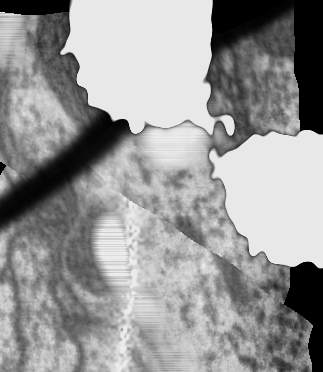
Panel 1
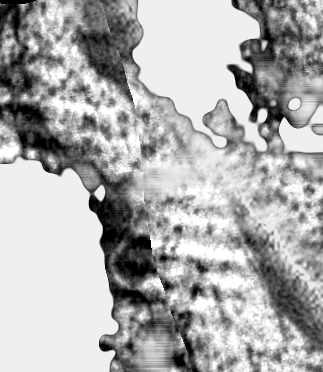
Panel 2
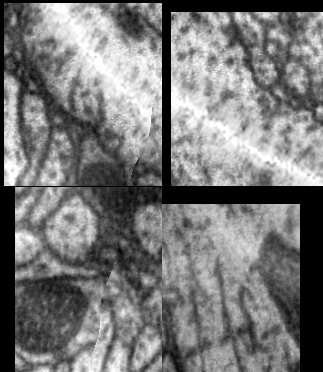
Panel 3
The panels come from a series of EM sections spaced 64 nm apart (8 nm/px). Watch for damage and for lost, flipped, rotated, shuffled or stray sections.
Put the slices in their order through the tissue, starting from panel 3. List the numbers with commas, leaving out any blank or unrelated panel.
3, 2, 1

